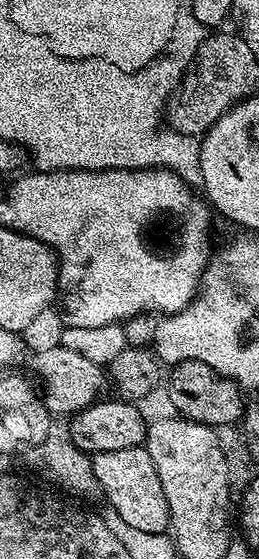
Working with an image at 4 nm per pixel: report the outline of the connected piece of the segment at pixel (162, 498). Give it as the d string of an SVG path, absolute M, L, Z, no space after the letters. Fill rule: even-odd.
M144 446L131 449L99 451L93 455L93 468L100 494L105 494L104 502L127 521L127 525L140 529L143 533L166 534L170 530L167 497L163 482L156 471L155 461Z

